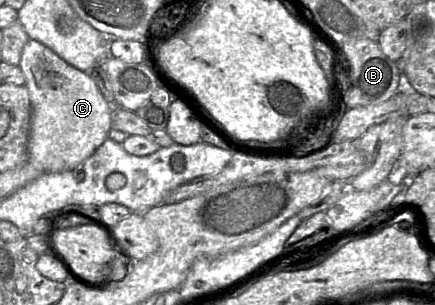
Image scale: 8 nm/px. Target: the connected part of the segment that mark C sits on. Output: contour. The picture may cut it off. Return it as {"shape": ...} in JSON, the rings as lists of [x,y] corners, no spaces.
{"shape":[[[29,39],[18,65],[24,76],[32,107],[28,140],[28,161],[45,173],[73,170],[108,138],[112,109],[95,81],[46,45]]]}

